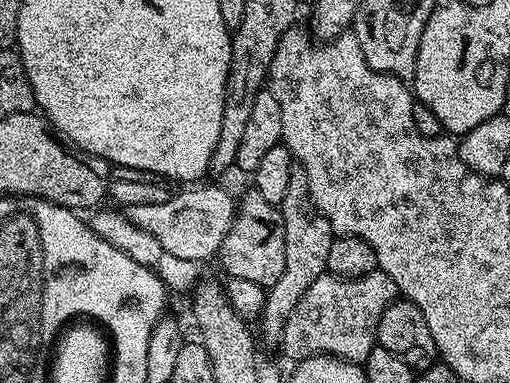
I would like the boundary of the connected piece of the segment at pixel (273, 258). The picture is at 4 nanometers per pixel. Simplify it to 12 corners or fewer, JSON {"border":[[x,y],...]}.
{"border":[[239,198],[219,261],[265,287],[286,267],[279,208]]}

